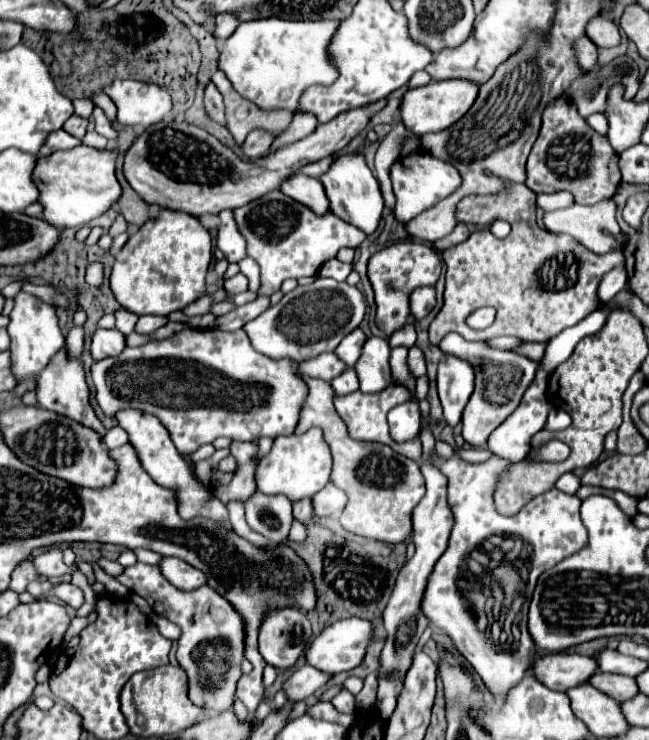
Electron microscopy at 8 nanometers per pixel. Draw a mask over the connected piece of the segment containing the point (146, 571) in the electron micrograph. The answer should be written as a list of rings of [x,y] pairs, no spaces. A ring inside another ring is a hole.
[[[137,562],[121,576],[117,576],[121,584],[125,584],[131,592],[139,594],[149,602],[155,614],[169,618],[181,628],[177,662],[187,674],[189,700],[205,708],[209,714],[219,714],[223,710],[231,710],[235,702],[237,680],[241,678],[241,662],[245,660],[245,620],[243,616],[213,588],[203,590],[179,590],[175,588],[159,570],[157,565]]]

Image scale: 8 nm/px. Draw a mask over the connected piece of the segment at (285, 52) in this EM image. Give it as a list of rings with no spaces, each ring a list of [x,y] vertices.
[[[261,18],[241,22],[237,30],[223,42],[217,66],[231,80],[233,88],[247,100],[271,108],[297,110],[299,94],[311,84],[331,84],[337,70],[327,58],[327,42],[335,34],[339,20],[293,22],[279,18]]]

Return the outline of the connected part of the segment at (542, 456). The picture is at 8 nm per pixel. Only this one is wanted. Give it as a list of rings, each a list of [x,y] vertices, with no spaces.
[[[555,440],[555,442],[547,442],[547,446],[543,446],[541,450],[537,452],[531,452],[529,454],[531,458],[537,458],[537,460],[565,460],[569,456],[569,446]]]

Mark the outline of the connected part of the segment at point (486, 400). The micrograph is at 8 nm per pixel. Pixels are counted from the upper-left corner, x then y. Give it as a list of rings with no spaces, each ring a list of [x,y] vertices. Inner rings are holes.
[[[449,332],[439,342],[439,348],[445,354],[455,354],[459,358],[467,358],[471,366],[475,366],[475,392],[469,398],[465,412],[463,412],[463,438],[467,444],[475,448],[487,446],[489,434],[519,406],[525,390],[529,388],[531,380],[535,378],[539,362],[533,362],[529,358],[517,356],[509,350],[495,350],[489,348],[485,342],[467,342],[455,332]],[[497,398],[507,398],[503,404],[497,402]]]

